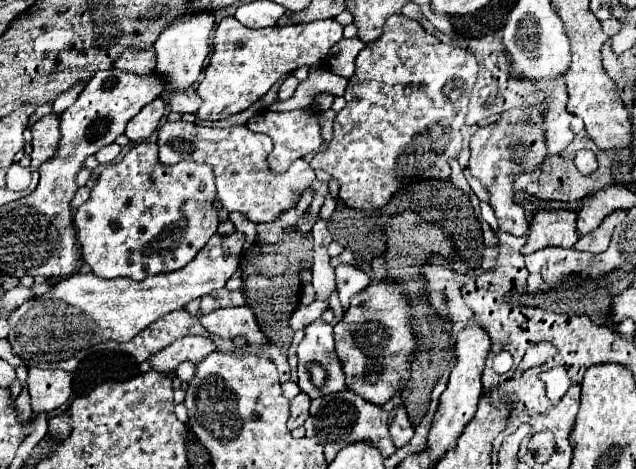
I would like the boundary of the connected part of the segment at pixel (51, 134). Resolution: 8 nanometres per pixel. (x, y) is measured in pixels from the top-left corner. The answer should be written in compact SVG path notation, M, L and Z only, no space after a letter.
M50 113L32 127L32 153L30 153L32 171L38 171L38 167L56 153L60 141L58 123L60 123L58 115Z

